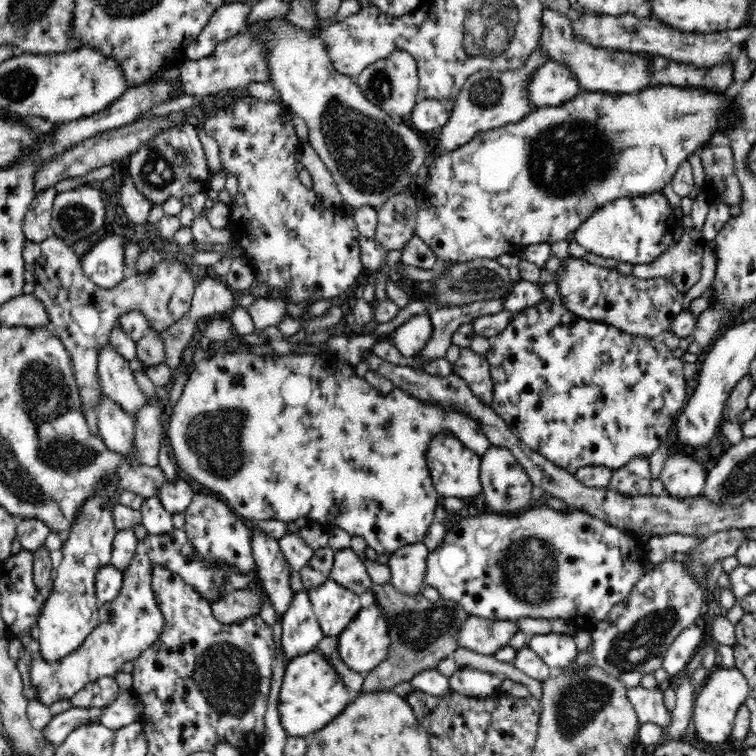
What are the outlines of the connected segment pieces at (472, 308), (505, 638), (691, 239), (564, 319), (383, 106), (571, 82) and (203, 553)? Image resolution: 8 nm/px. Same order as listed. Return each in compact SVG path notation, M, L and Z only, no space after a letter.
M503 299L478 300L460 308L438 308L432 304L425 312L431 320L433 333L426 346L417 357L414 357L412 366L419 368L420 359L432 359L444 357L448 348L452 346L452 336L462 324L472 324L480 316L492 316L503 310Z
M468 616L464 619L456 637L456 648L470 650L482 656L493 655L509 644L514 632L520 631L517 624L510 620L494 620Z
M694 227L684 230L681 235L680 240L672 241L656 260L648 264L635 264L633 275L641 279L664 277L670 279L682 294L690 290L700 280L706 240Z
M559 295L551 299L540 299L540 302L527 306L514 313L496 336L488 339L490 350L484 355L489 364L489 373L493 386L493 401L491 408L508 425L510 431L533 452L544 456L555 466L564 469L570 474L582 468L582 466L606 466L614 470L623 468L634 458L644 457L650 459L654 452L662 445L669 443L669 430L675 426L675 421L682 407L687 403L686 377L684 377L684 360L676 357L672 349L664 344L664 341L654 338L639 337L622 332L614 325L588 320L573 313L562 304Z
M396 50L392 56L368 65L368 68L354 78L354 81L372 104L398 121L407 122L409 120L419 99L417 94L419 79L415 60L402 50Z
M551 60L530 74L526 87L528 104L536 109L560 106L580 92L572 73Z
M198 492L185 510L185 531L194 545L195 551L209 564L218 564L218 560L233 566L232 573L254 570L256 562L252 557L251 529L245 521L215 496Z

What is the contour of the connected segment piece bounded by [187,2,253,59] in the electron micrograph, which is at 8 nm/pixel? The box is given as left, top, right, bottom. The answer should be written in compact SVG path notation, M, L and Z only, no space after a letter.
M234 2L220 6L202 32L187 46L187 58L208 56L215 46L239 34L252 11L248 2Z

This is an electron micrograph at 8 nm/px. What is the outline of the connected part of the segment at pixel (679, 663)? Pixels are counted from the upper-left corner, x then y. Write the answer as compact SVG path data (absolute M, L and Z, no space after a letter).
M690 631L678 635L674 642L668 647L666 656L661 668L675 680L679 677L691 659L696 656L703 642L703 634L697 631Z

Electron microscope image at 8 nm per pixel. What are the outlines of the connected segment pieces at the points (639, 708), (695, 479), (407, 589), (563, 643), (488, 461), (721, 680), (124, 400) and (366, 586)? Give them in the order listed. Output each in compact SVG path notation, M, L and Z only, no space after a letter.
M636 686L626 691L626 698L632 704L641 726L650 724L652 727L663 727L669 723L671 716L664 705L663 688L664 686L657 686L653 691L648 691L641 686Z
M682 450L680 455L668 457L659 475L666 493L679 500L700 496L706 482L707 473L687 453Z
M420 543L405 544L389 555L390 581L404 593L420 593L424 588L424 570L428 548Z
M564 632L532 635L528 647L554 672L566 669L578 654L573 635Z
M491 446L491 448L480 457L480 487L482 487L482 494L486 499L486 506L489 511L496 514L522 514L526 508L530 508L534 488L531 477L526 473L514 457L514 454L503 447Z
M720 667L710 673L694 702L691 716L693 736L701 738L704 743L717 745L729 739L732 735L736 711L742 704L745 704L750 690L747 678L737 668Z
M109 339L96 352L96 370L101 389L110 399L118 402L124 411L132 413L133 418L136 418L137 410L146 405L146 401L128 366L128 359L122 356Z
M351 548L334 553L334 564L330 568L329 579L357 595L371 591L374 583L366 573L363 560Z

